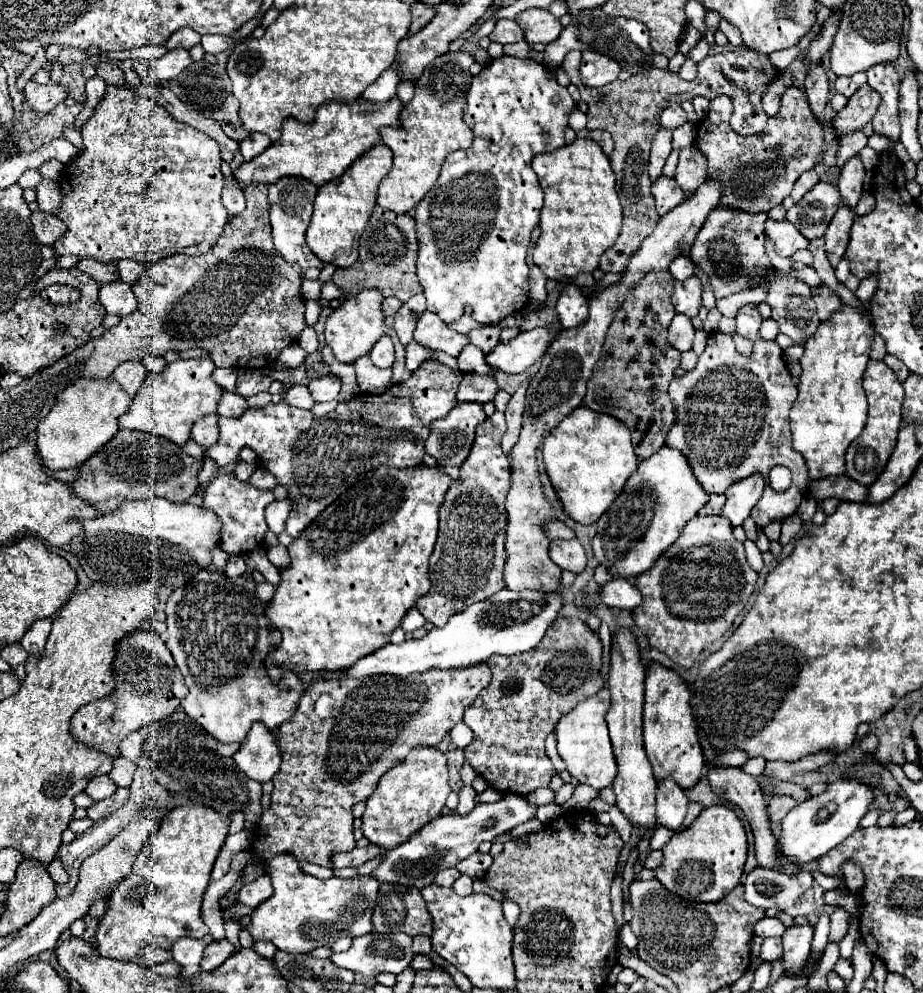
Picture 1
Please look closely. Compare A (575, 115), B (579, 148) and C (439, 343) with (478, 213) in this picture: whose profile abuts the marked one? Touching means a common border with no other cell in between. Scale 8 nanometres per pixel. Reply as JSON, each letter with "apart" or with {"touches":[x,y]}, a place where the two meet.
{"A":{"touches":[567,115]},"B":{"touches":[539,179]},"C":{"touches":[438,315]}}

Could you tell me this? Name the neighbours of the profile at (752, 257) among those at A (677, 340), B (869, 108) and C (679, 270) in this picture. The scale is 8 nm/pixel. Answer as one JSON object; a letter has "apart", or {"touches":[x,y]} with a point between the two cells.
{"A":"apart","B":"apart","C":{"touches":[691,261]}}

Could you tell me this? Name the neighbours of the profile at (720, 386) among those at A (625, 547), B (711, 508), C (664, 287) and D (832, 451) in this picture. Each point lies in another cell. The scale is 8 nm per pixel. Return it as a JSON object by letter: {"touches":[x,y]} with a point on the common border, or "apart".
{"A":{"touches":[689,466]},"B":{"touches":[716,493]},"C":{"touches":[673,406]},"D":{"touches":[792,436]}}

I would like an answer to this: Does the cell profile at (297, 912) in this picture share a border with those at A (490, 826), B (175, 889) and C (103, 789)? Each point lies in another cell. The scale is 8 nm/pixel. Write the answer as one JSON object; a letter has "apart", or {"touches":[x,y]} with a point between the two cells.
{"A":{"touches":[376,877]},"B":"apart","C":"apart"}

